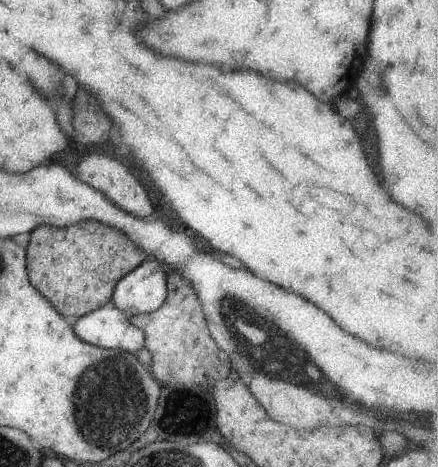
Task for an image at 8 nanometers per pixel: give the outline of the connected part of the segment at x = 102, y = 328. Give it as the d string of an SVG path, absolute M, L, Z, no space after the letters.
M104 304L75 320L74 333L87 344L130 353L144 346L144 334L119 309Z

